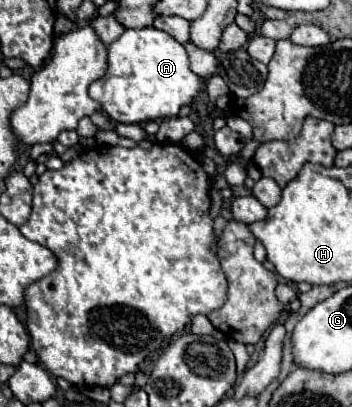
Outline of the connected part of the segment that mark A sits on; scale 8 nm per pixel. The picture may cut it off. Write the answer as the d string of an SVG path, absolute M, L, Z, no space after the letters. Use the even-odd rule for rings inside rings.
M154 26L126 30L108 46L108 64L106 76L92 82L88 92L114 122L142 124L156 118L172 118L200 92L200 76L190 70L184 46Z

